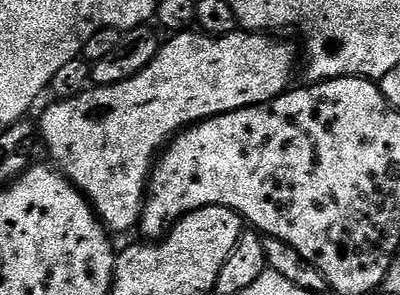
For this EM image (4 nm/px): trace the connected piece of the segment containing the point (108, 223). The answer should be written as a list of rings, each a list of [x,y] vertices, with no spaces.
[[[176,32],[169,38],[172,39],[165,46],[163,43],[157,49],[154,58],[140,72],[130,76],[130,80],[122,80],[118,84],[110,84],[109,86],[93,85],[73,98],[53,101],[51,103],[53,106],[45,108],[44,115],[40,118],[40,126],[38,122],[38,138],[44,141],[49,156],[53,158],[51,161],[54,163],[55,169],[59,170],[88,199],[88,203],[92,205],[92,209],[95,210],[96,217],[99,218],[105,231],[111,232],[113,235],[124,234],[131,226],[133,229],[139,223],[140,213],[144,210],[144,196],[148,189],[148,180],[152,177],[154,159],[181,130],[186,130],[189,126],[196,125],[197,122],[205,122],[208,118],[213,118],[219,114],[229,114],[235,110],[250,108],[274,100],[293,85],[292,69],[296,66],[296,58],[286,43],[276,39],[279,37],[269,36],[264,32],[233,32],[221,38],[209,38],[199,32]]]

